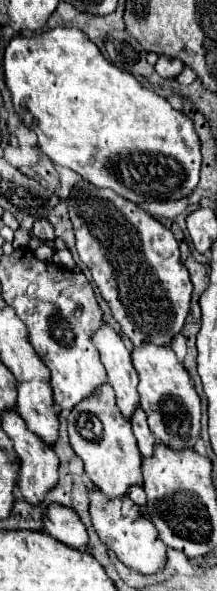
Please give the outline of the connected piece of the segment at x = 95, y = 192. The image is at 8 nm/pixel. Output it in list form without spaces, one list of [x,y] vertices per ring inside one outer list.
[[[86,181],[74,187],[66,205],[74,223],[78,255],[88,265],[122,331],[134,345],[146,339],[156,345],[168,345],[184,327],[192,295],[192,283],[170,229],[136,203]]]

